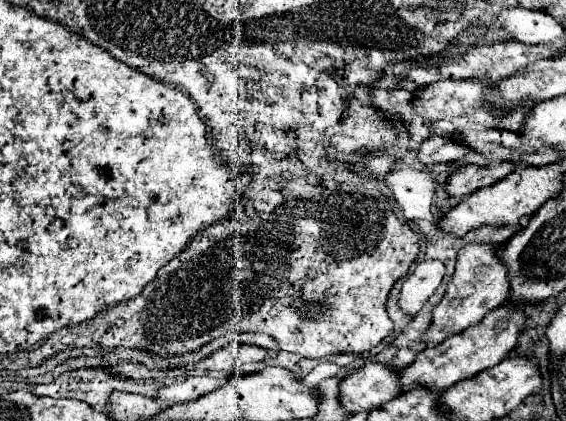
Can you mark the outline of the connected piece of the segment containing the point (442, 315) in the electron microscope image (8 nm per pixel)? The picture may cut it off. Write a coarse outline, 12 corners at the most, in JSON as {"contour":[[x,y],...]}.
{"contour":[[502,247],[458,253],[446,297],[422,335],[438,345],[506,303]]}

